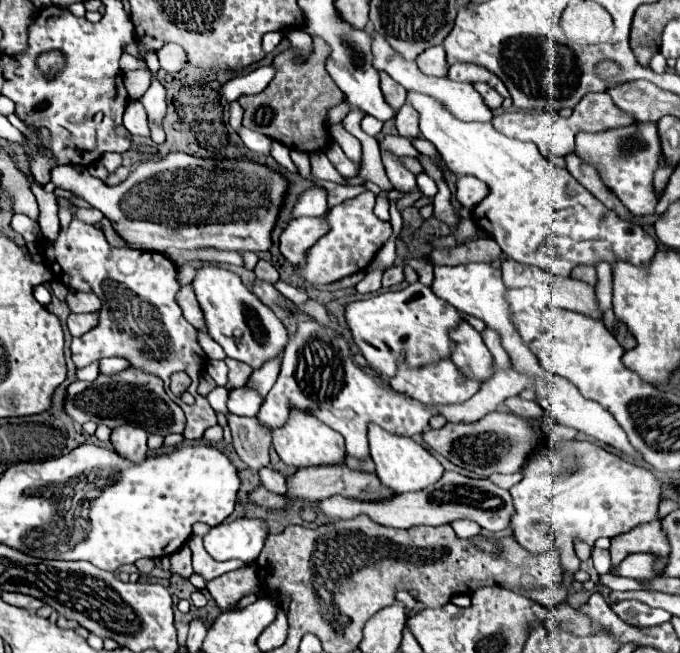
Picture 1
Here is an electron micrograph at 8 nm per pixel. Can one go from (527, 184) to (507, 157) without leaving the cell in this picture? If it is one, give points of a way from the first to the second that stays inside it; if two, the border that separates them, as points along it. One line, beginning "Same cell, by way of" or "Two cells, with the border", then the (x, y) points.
Same cell, by way of (516, 168)

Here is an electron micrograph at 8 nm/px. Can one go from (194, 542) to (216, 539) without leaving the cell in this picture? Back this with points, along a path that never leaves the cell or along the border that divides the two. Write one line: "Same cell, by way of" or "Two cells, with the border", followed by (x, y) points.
Two cells, with the border (203, 538), (203, 547), (214, 560), (230, 561), (236, 559), (242, 561), (245, 565)

